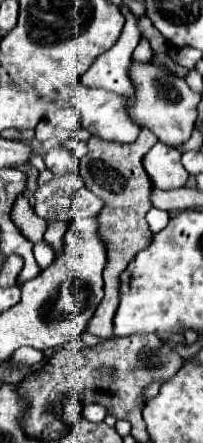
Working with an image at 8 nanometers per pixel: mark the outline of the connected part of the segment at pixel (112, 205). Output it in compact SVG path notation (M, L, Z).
M141 129L141 135L135 143L123 145L123 143L107 143L103 139L89 139L89 151L85 157L79 159L81 167L81 177L87 185L89 191L93 191L97 197L103 199L103 207L97 215L99 221L99 239L107 249L107 263L103 269L103 279L105 279L105 297L95 309L87 331L95 337L109 339L111 335L111 315L115 315L115 307L119 305L119 273L127 267L131 257L147 247L151 241L151 231L145 221L147 211L151 209L151 179L141 163L143 155L157 143L155 135L151 131Z

